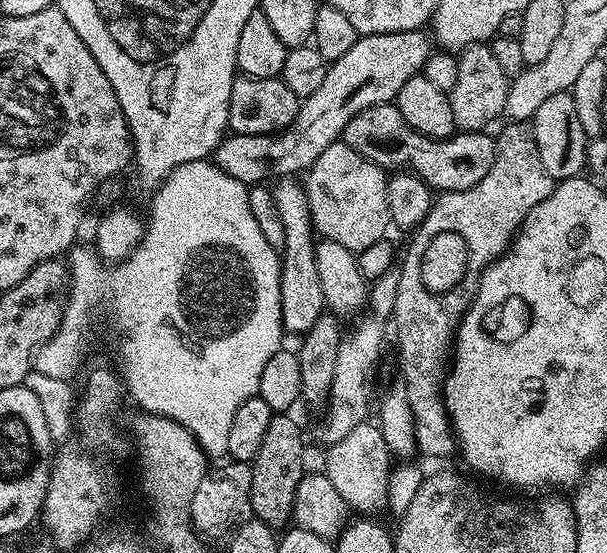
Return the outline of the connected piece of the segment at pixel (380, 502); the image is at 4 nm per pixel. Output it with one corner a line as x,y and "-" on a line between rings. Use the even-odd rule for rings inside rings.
372,421
354,425
354,429
350,429
350,433
346,433
346,437
342,437
342,441
331,444
325,451
328,452
324,455
323,474
328,476
330,485
334,485
334,489
338,489
342,501
346,501
349,508
361,516
379,516
379,511
383,512
388,505
388,476
394,466
394,456
389,451
386,441
382,441
379,426

